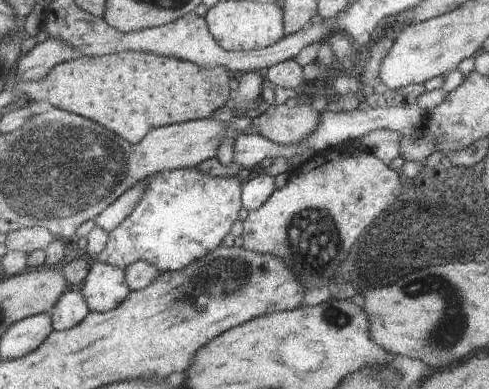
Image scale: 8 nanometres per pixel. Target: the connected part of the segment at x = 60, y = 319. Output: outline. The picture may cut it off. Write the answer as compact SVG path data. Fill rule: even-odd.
M69 288L49 314L52 316L53 328L56 331L66 331L82 323L90 312L80 288Z

